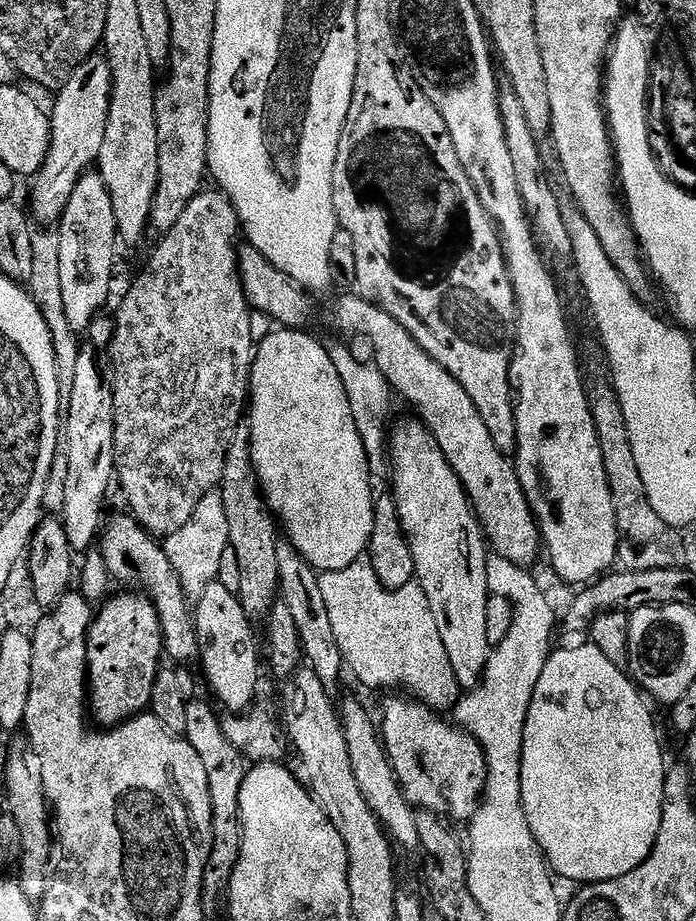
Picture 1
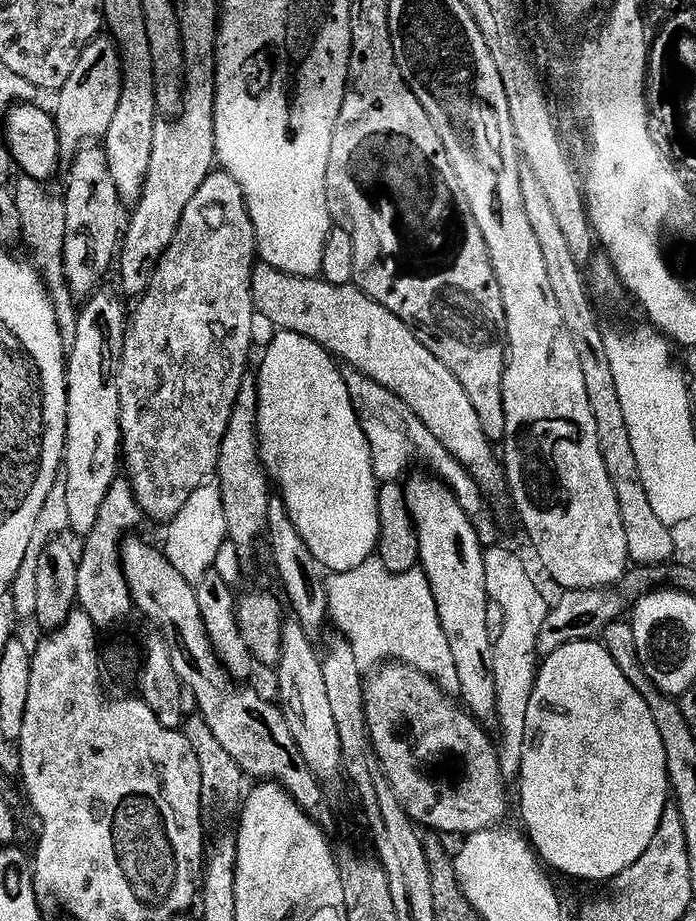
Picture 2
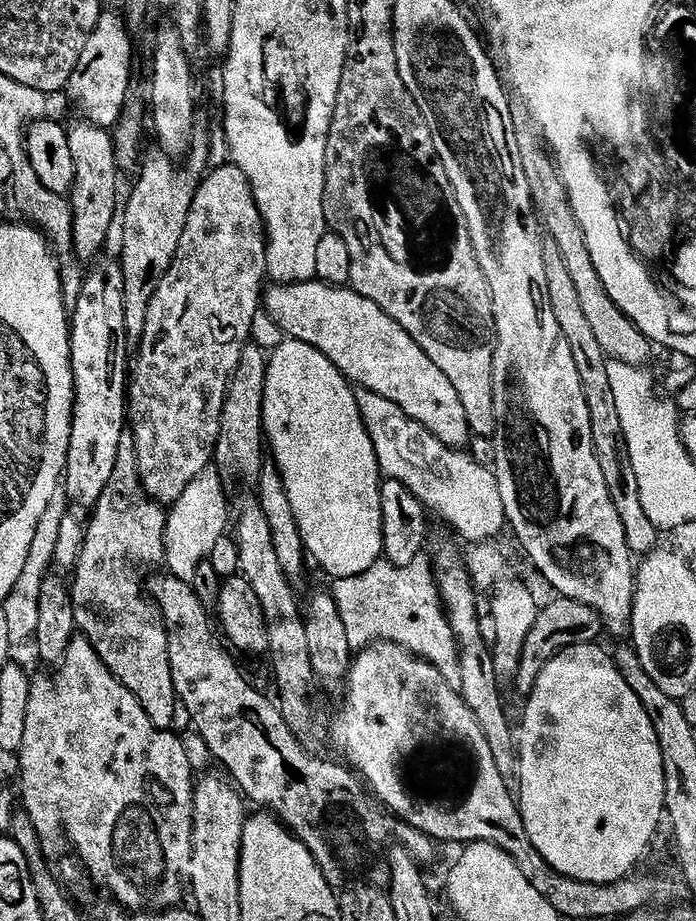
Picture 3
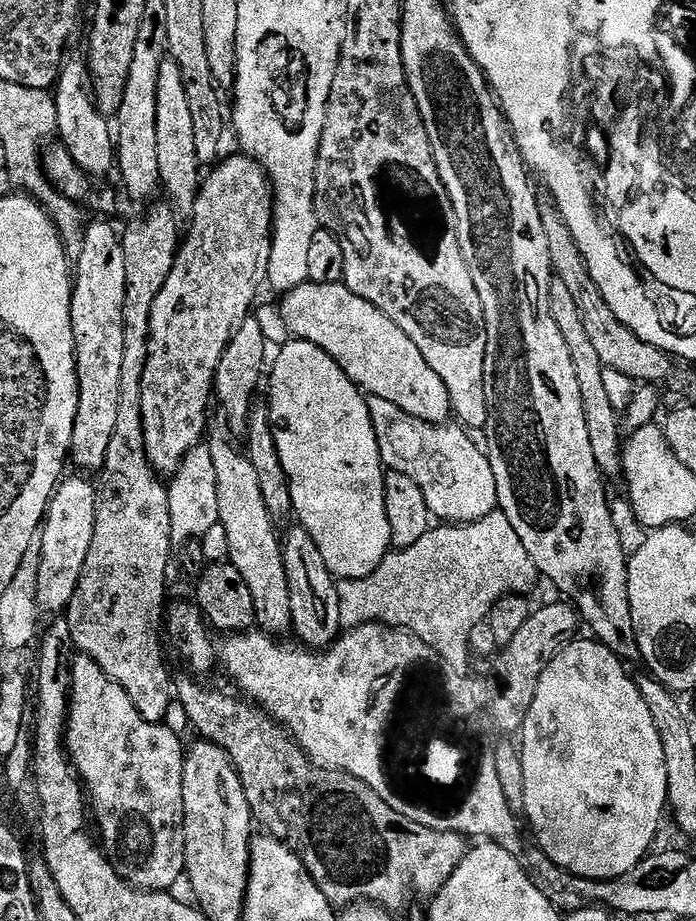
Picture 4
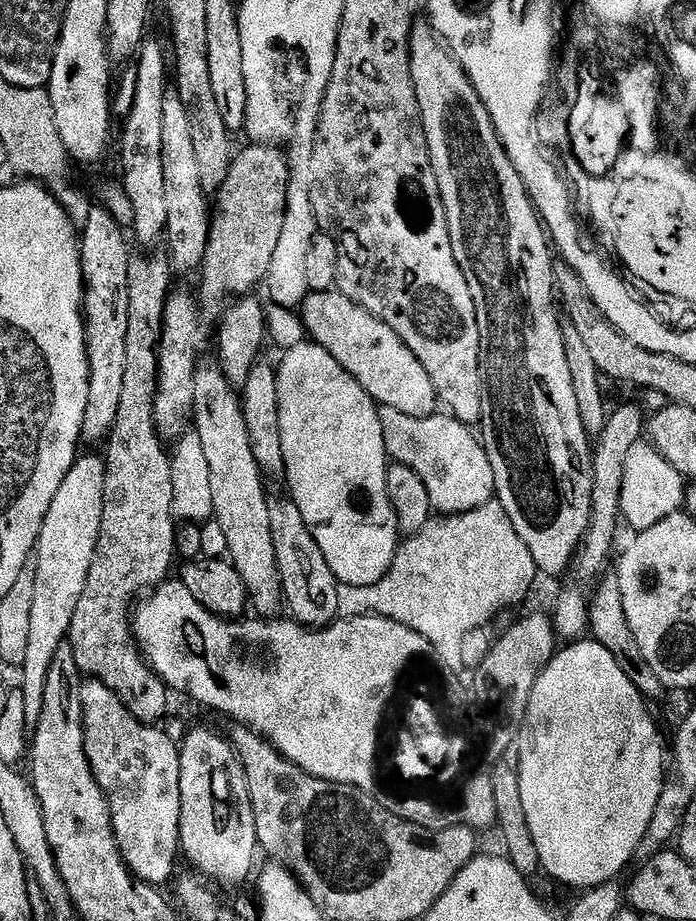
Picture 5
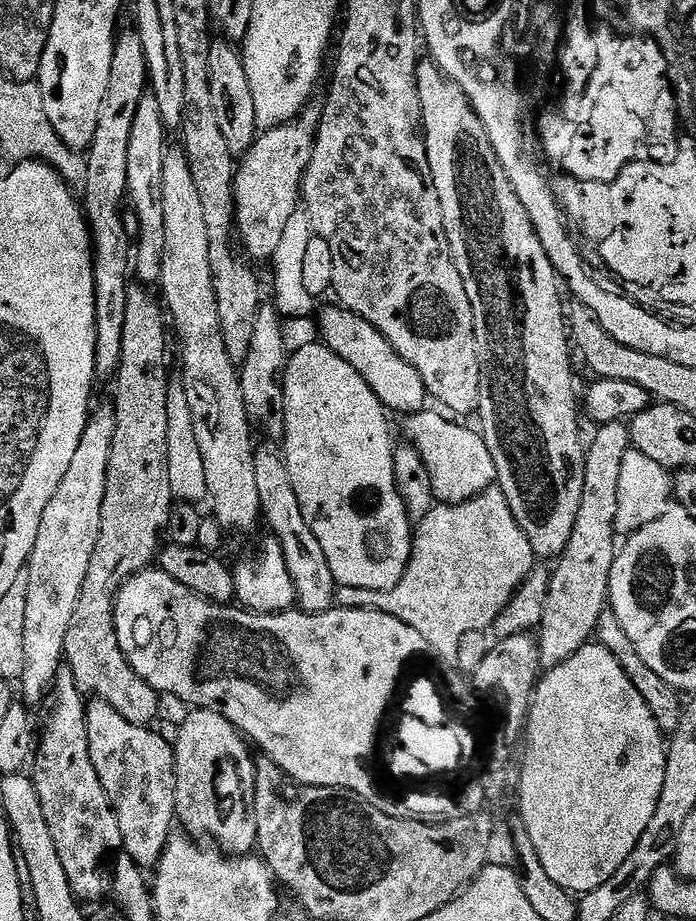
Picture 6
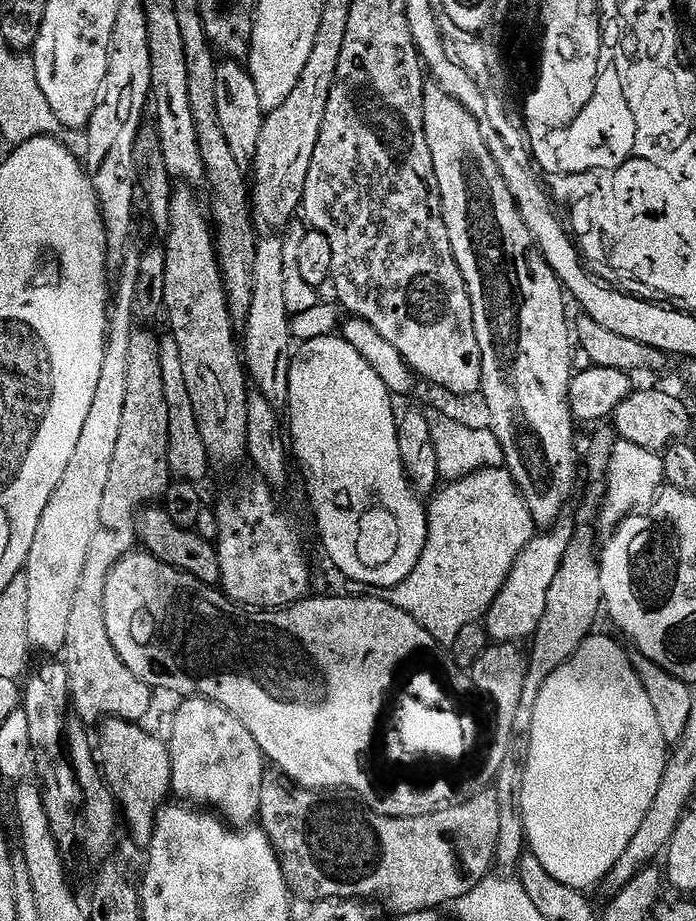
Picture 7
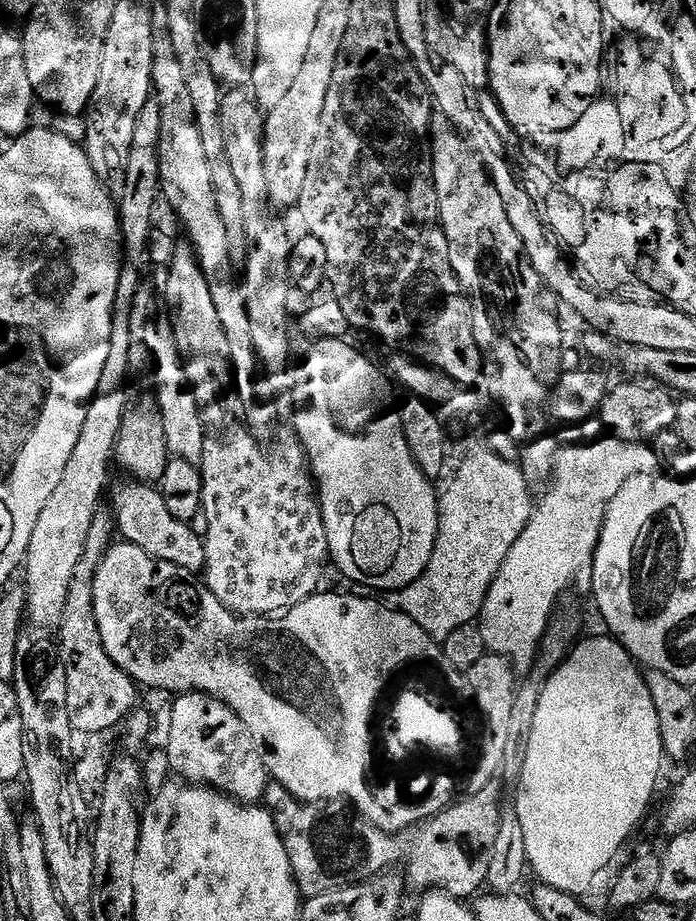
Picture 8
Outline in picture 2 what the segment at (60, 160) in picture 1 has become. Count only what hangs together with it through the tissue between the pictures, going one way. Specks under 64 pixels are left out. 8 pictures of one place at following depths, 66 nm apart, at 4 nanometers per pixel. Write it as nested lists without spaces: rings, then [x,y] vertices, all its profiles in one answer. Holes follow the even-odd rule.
[[[101,34],[91,40],[80,52],[78,62],[74,70],[66,78],[61,86],[54,115],[56,118],[56,129],[60,139],[60,159],[64,162],[71,162],[76,153],[85,147],[89,142],[99,141],[110,130],[110,122],[114,122],[114,114],[118,111],[118,98],[122,98],[122,82],[124,73],[120,66],[120,48],[116,45],[111,35]]]

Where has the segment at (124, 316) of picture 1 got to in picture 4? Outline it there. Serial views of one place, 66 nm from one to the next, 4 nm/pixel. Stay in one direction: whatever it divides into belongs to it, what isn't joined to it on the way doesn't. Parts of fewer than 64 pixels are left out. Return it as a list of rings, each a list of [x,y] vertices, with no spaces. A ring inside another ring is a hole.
[[[243,154],[235,155],[229,160],[221,159],[209,171],[213,172],[203,177],[190,217],[192,226],[183,237],[170,278],[166,278],[166,286],[162,286],[161,293],[154,300],[150,316],[148,357],[142,376],[142,422],[146,434],[146,458],[161,478],[175,476],[190,450],[201,447],[209,431],[208,407],[214,404],[219,363],[238,326],[249,319],[257,303],[256,295],[260,287],[265,287],[268,278],[274,193],[268,174],[258,161]]]

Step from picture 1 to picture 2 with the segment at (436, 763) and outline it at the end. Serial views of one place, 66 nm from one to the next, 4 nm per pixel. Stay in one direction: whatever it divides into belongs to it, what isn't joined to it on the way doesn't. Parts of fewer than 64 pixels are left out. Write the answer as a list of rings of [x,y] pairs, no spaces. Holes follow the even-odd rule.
[[[392,662],[381,667],[374,675],[376,676],[373,680],[369,679],[365,683],[364,689],[368,732],[394,794],[398,802],[402,802],[412,823],[421,829],[429,828],[432,834],[449,832],[452,836],[460,836],[459,838],[503,825],[507,821],[504,819],[508,816],[508,792],[504,789],[506,777],[500,769],[497,745],[493,737],[491,740],[478,728],[480,724],[476,717],[461,707],[453,697],[446,695],[429,676],[407,664]],[[442,752],[457,752],[464,756],[467,779],[460,783],[459,787],[448,787],[444,784],[435,786],[423,776],[425,763],[432,761],[435,756],[440,756]]]

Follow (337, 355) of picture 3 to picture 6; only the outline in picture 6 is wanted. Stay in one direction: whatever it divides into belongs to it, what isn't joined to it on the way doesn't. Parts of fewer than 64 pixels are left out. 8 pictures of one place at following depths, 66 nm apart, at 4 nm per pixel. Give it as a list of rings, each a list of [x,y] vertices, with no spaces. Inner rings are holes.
[[[340,306],[335,307],[326,309],[320,318],[318,317],[318,332],[323,343],[363,374],[385,408],[393,413],[404,412],[403,414],[421,411],[425,407],[426,389],[418,369],[403,360],[391,342],[381,336],[380,331],[363,315]]]

